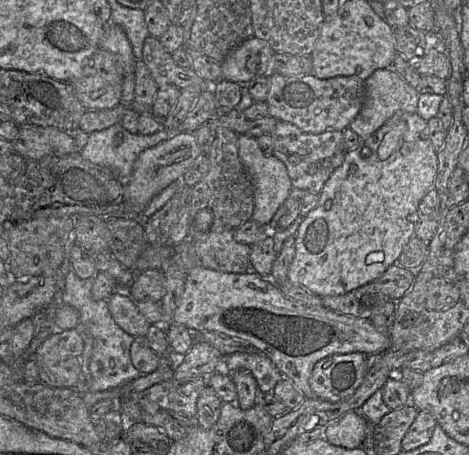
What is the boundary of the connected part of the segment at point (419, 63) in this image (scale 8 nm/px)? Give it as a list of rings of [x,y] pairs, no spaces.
[[[433,32],[426,33],[425,55],[414,56],[409,62],[418,74],[433,75],[446,81],[450,75],[450,59],[446,54],[430,48],[435,46],[437,38]]]

